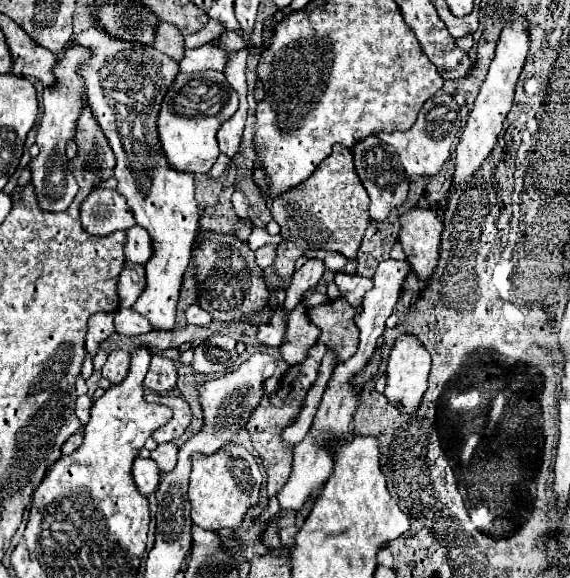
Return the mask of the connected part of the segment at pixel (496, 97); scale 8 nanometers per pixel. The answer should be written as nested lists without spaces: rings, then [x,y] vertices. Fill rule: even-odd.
[[[519,16],[517,20],[505,24],[505,28],[501,32],[501,38],[497,42],[495,56],[491,60],[487,78],[485,78],[485,82],[481,86],[479,96],[475,98],[475,106],[473,106],[473,110],[469,114],[465,132],[463,132],[461,140],[459,140],[457,158],[455,158],[455,178],[453,178],[455,186],[465,182],[479,168],[479,164],[491,154],[491,150],[493,150],[493,146],[497,142],[497,136],[501,132],[501,124],[503,124],[505,116],[511,110],[513,86],[517,84],[517,78],[519,78],[521,68],[525,64],[527,52],[529,52],[529,24],[527,24],[525,16]]]

